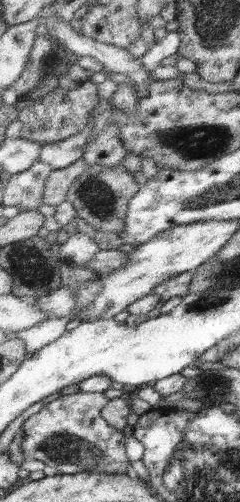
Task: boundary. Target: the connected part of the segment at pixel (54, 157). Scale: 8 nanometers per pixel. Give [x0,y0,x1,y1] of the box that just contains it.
[38,115,95,170]

